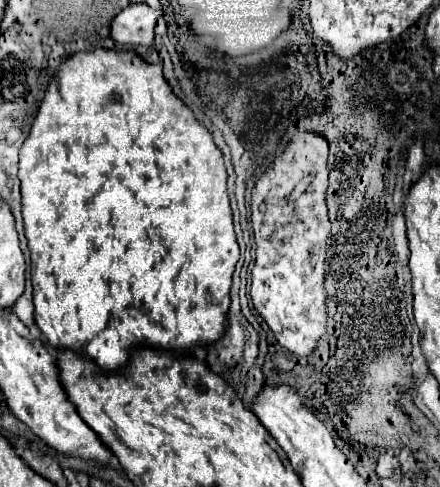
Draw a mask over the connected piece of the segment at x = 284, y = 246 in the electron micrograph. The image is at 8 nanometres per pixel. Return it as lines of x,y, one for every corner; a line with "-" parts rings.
295,133
285,151
273,159
263,177
259,177
251,191
251,225
255,233
257,257
251,271
251,301
255,311
269,325
279,345
293,351
295,355
309,355
319,337
325,333
325,253
327,237
331,231
327,219
327,187
329,187
329,169
327,169
329,147
319,133

